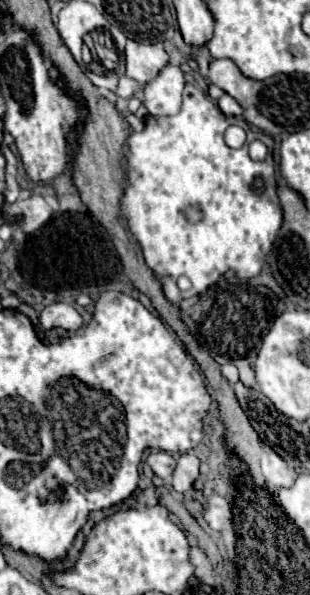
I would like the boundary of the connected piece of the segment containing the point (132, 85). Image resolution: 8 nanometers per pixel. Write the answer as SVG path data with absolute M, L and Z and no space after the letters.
M128 76L120 78L118 90L116 90L118 96L122 96L122 98L130 98L130 96L136 96L136 94L140 94L140 92L142 92L142 86L140 86L136 80L132 80L132 78L128 78Z

